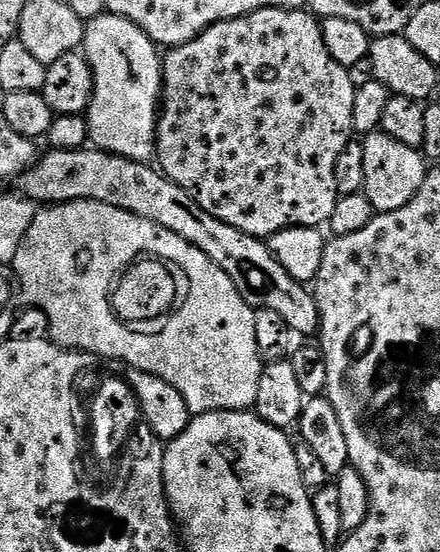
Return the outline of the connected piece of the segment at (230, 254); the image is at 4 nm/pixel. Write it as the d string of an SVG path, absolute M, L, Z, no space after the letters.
M227 223L221 224L222 259L220 266L228 273L228 277L238 286L239 291L249 292L249 287L262 298L265 306L271 307L280 317L284 317L287 328L299 327L302 331L317 332L322 326L322 315L318 311L318 303L314 300L313 290L307 284L296 281L276 259L269 246L263 240L252 237L240 229L234 229Z

